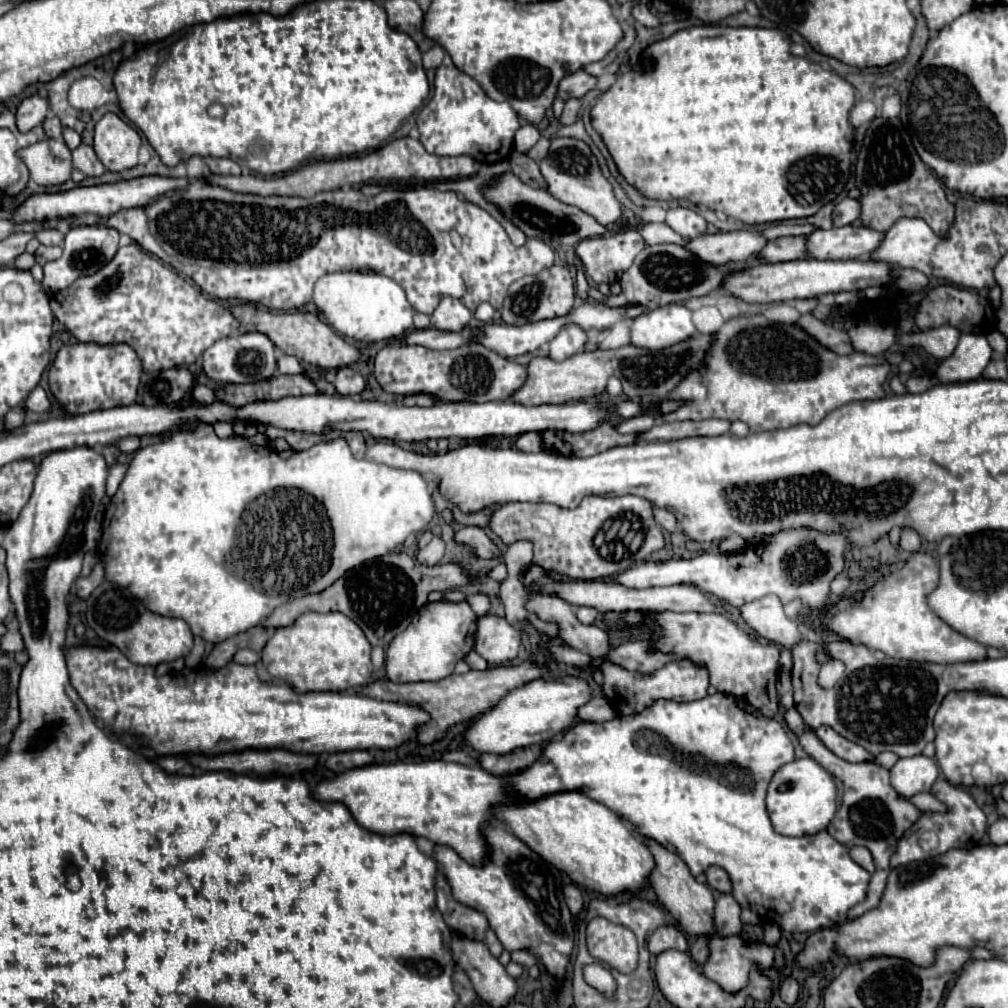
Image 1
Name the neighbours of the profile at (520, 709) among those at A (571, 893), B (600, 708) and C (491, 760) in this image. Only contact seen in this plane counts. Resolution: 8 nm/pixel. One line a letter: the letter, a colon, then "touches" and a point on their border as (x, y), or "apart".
A: apart
B: touches (582, 705)
C: touches (510, 751)

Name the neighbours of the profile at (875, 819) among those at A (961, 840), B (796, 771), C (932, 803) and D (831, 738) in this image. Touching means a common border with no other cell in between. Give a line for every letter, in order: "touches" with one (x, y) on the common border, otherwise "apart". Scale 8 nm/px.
A: touches (899, 840)
B: touches (821, 766)
C: touches (916, 805)
D: touches (832, 751)

